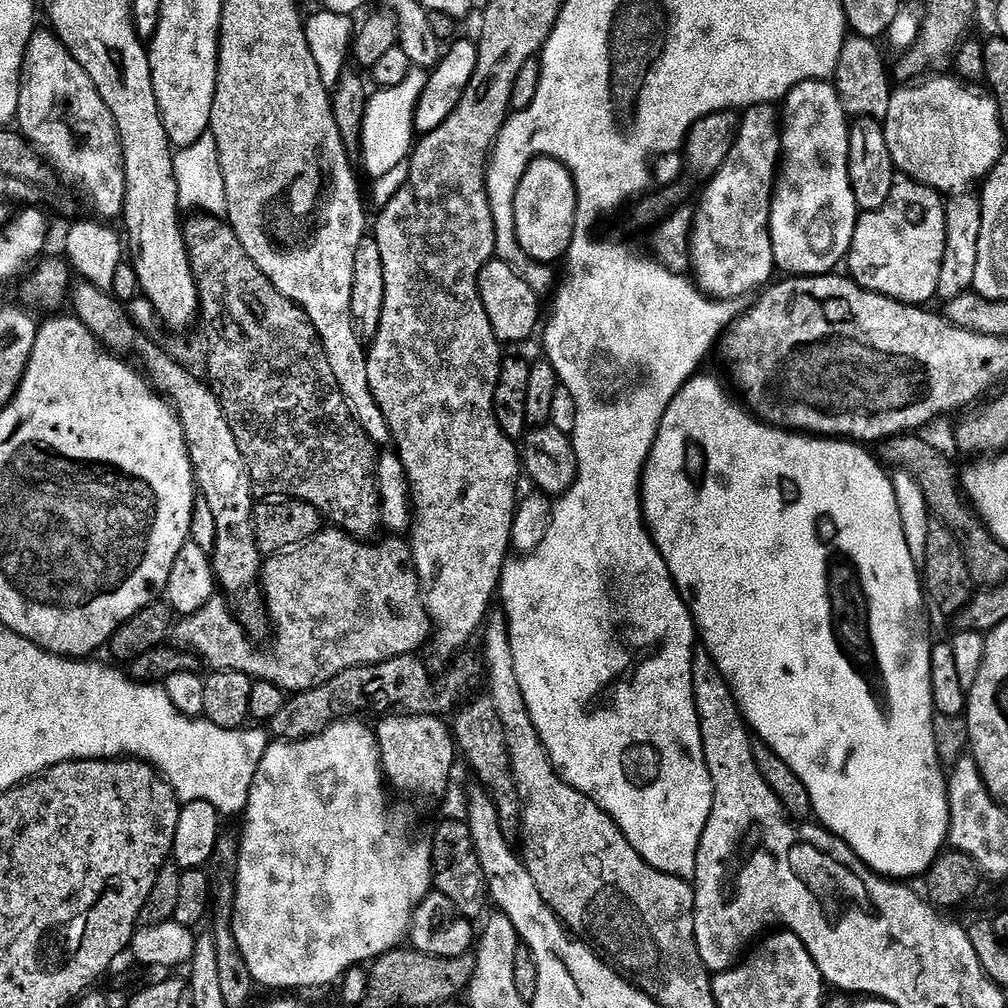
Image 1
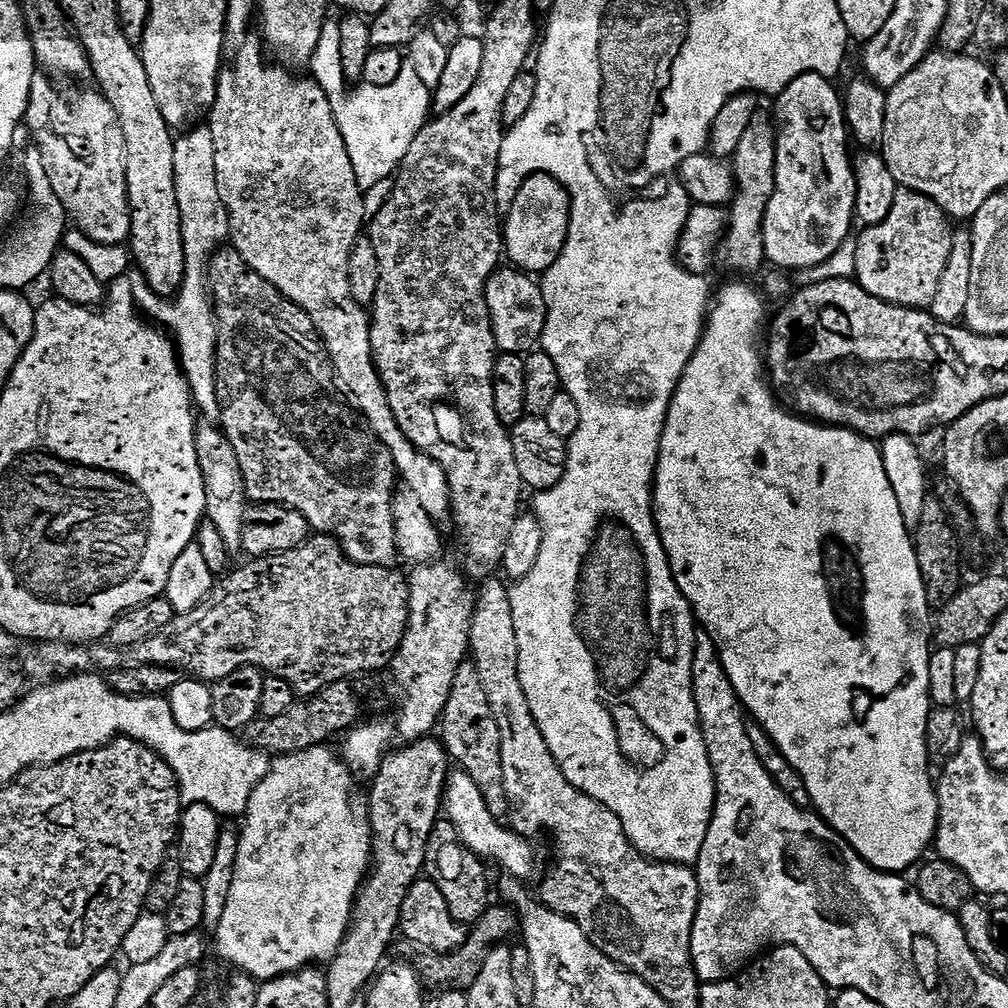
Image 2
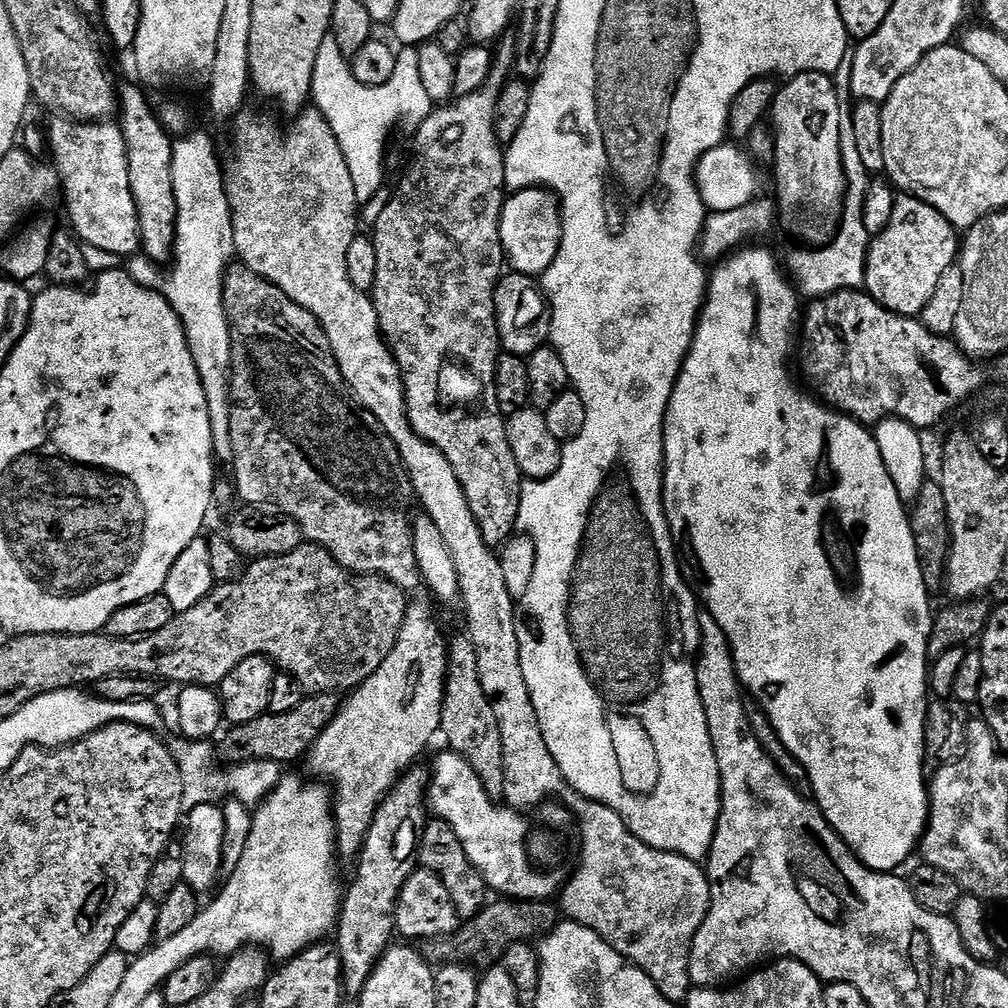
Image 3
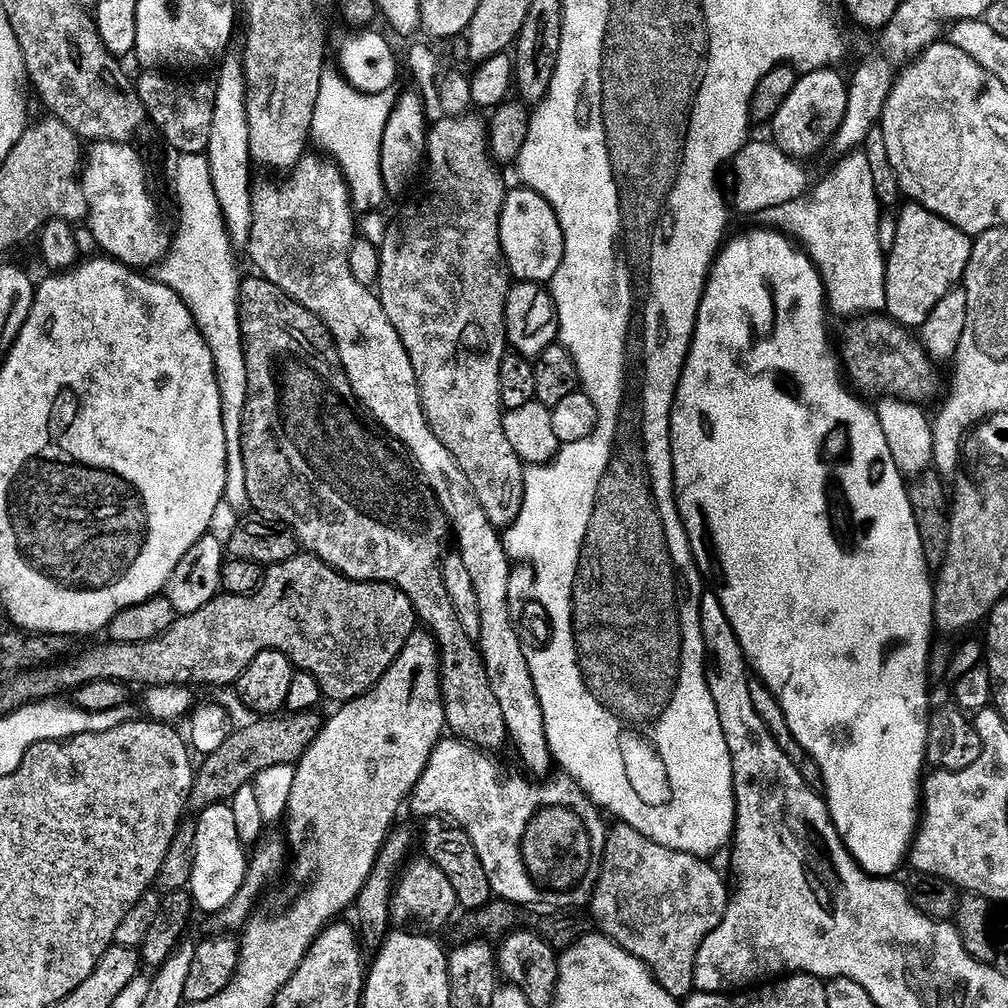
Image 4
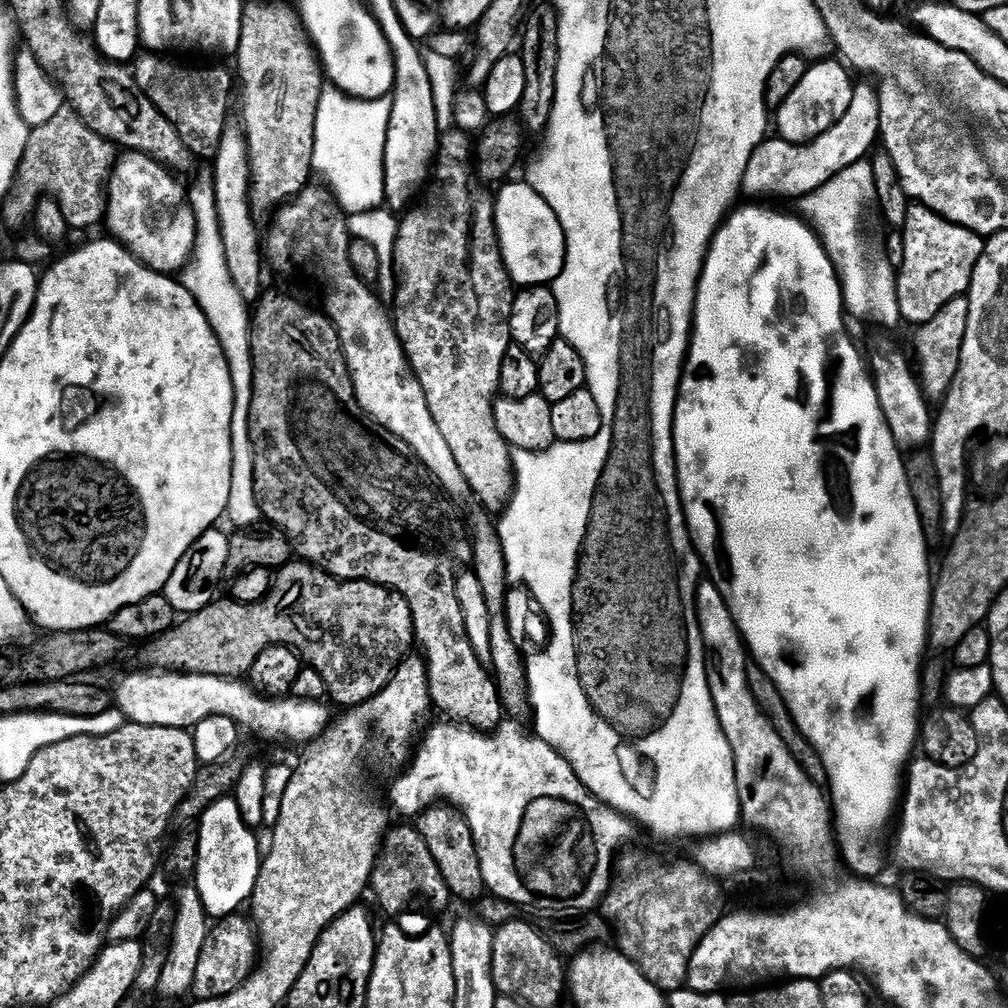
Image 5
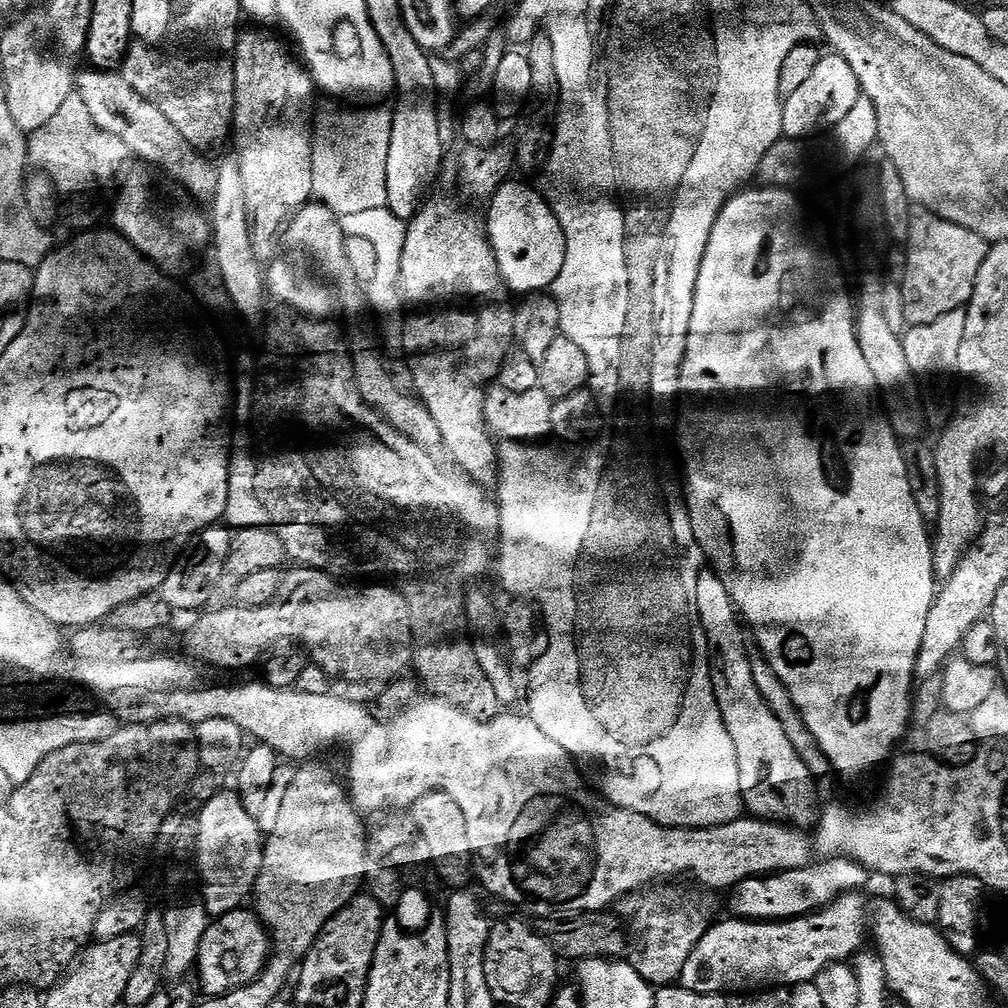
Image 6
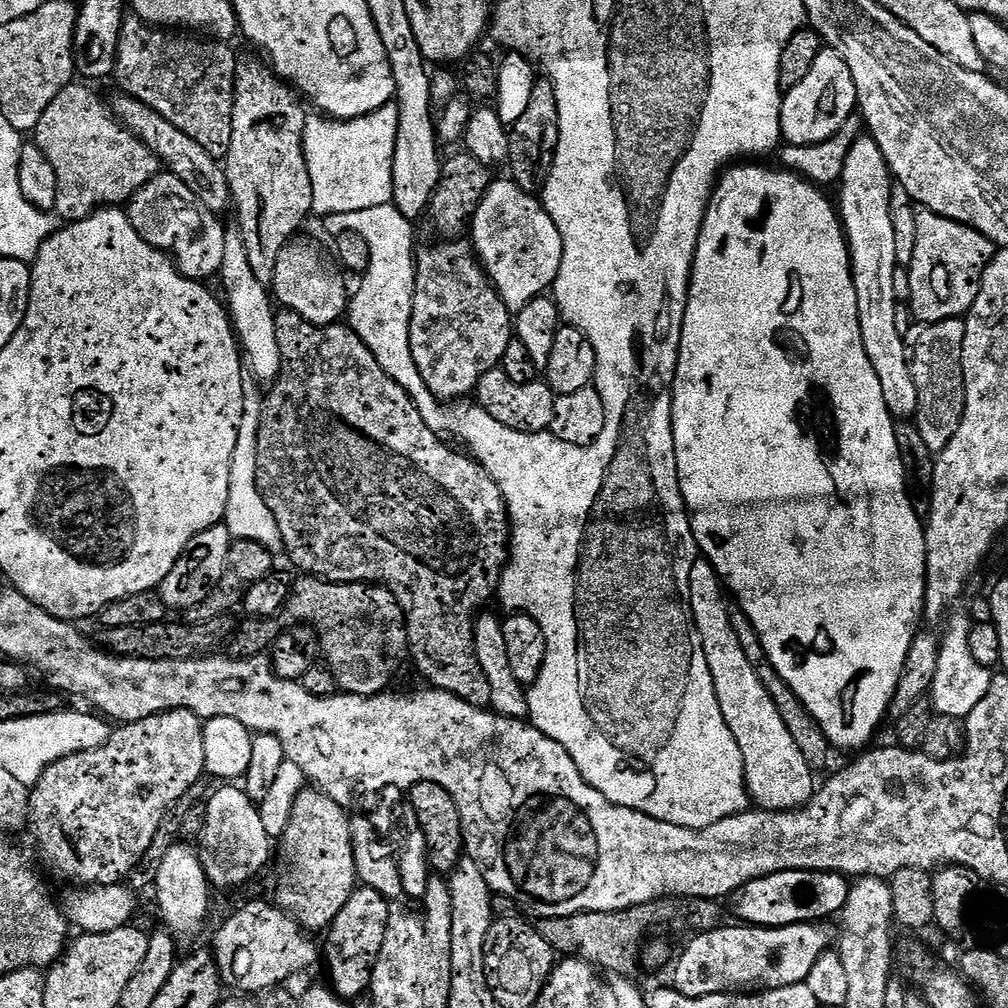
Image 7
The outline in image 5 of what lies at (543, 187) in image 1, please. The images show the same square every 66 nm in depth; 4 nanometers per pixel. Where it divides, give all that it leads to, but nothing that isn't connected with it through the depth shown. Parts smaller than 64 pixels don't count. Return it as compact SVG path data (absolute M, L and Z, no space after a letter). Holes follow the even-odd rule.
M508 182L499 193L495 193L496 201L496 233L500 239L500 249L504 255L504 264L508 274L516 286L548 286L562 274L564 269L564 231L562 222L558 222L558 214L550 210L547 196L540 195L531 183L512 184Z

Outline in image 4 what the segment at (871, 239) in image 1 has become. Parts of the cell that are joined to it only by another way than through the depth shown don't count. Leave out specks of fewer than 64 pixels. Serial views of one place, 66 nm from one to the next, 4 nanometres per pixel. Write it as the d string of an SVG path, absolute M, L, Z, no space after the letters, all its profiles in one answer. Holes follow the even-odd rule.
M915 202L904 205L905 208L896 216L898 234L894 238L894 246L886 252L886 312L897 324L918 330L926 318L930 318L930 310L934 310L934 306L946 298L948 291L963 281L973 241L922 205Z

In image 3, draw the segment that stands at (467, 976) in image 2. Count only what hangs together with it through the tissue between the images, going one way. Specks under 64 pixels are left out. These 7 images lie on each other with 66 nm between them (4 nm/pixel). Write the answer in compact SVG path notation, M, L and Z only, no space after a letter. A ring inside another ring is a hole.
M511 898L493 899L474 919L463 925L464 941L453 950L451 959L468 966L475 966L480 970L495 967L507 957L508 949L515 944L532 942L547 936L558 923L556 912L558 916L557 905L552 902L525 902Z

